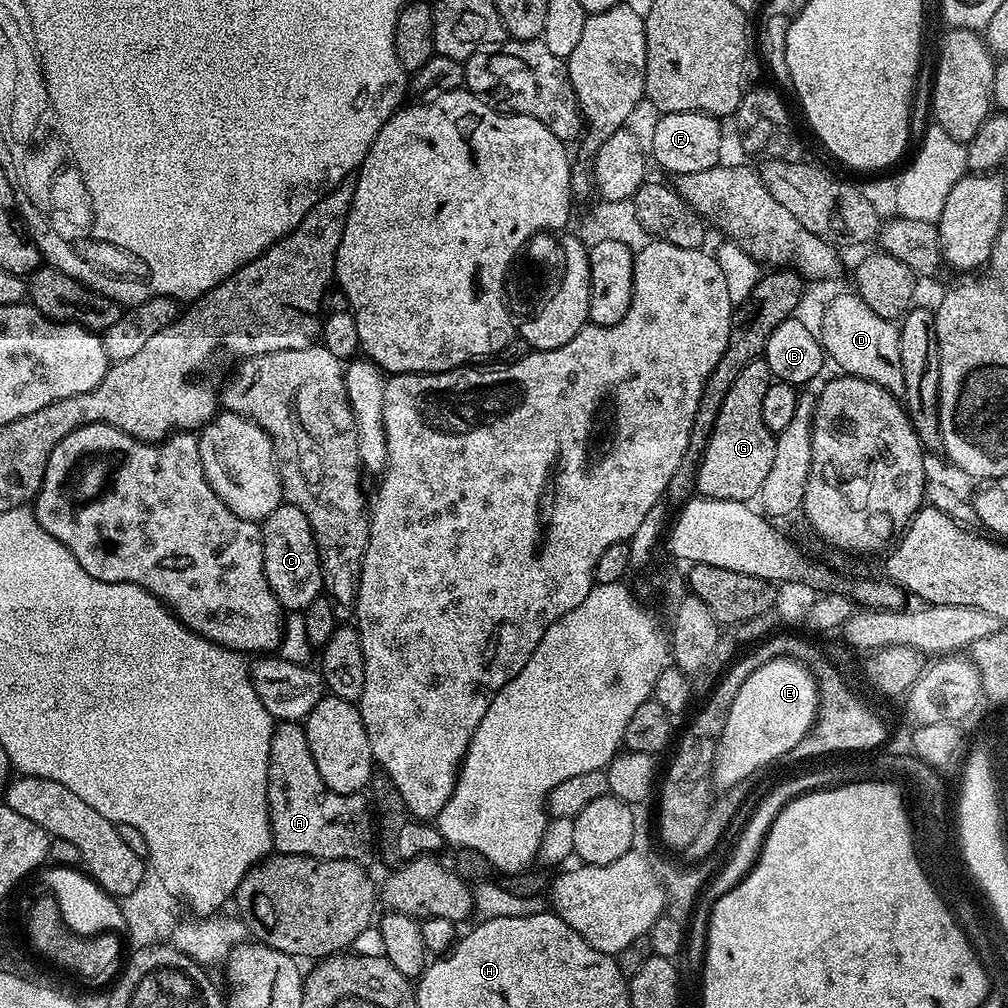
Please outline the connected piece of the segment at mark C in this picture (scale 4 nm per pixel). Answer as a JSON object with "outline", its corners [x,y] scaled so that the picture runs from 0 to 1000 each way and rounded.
{"outline":[[[280,498],[260,518],[260,554],[264,577],[272,585],[279,604],[301,608],[308,597],[312,597],[321,587],[321,574],[317,564],[317,551],[308,526],[308,518],[296,502]]]}

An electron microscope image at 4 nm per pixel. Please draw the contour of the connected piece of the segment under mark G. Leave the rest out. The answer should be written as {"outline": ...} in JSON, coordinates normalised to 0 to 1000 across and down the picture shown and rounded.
{"outline":[[[756,355],[744,359],[744,363],[728,375],[728,383],[724,383],[724,391],[720,391],[720,399],[716,399],[710,422],[690,466],[690,488],[693,491],[739,498],[753,493],[756,478],[760,478],[760,470],[764,470],[764,461],[768,459],[770,434],[760,419],[756,419],[756,394],[767,379],[762,360]]]}

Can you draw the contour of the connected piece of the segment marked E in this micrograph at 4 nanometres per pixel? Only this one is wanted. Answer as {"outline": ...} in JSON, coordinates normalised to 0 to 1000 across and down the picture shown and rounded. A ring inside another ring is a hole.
{"outline":[[[771,653],[752,661],[727,692],[718,722],[713,726],[705,773],[719,784],[748,771],[761,758],[778,754],[804,724],[812,700],[810,674],[801,659]]]}

